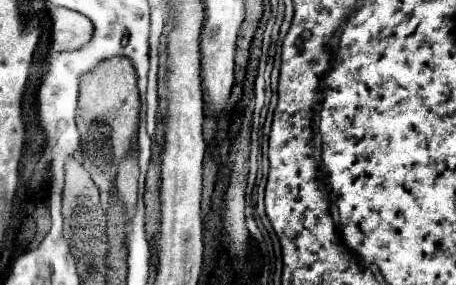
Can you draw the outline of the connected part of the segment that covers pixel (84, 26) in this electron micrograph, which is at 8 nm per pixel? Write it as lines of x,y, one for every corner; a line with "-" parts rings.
66,7
50,9
54,31
52,31
52,49
54,51
72,51
84,47
94,33
92,21
78,11

